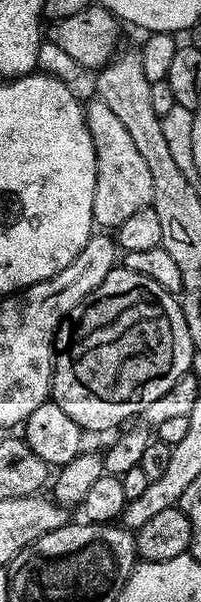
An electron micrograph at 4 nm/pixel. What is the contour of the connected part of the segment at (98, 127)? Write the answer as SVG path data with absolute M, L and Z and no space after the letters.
M98 98L86 101L87 129L93 138L98 160L97 185L93 194L93 222L103 230L117 230L134 212L150 207L153 198L153 178L145 158L138 153L129 130L119 121L117 114Z

